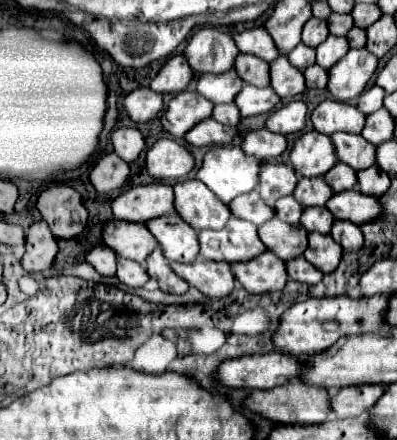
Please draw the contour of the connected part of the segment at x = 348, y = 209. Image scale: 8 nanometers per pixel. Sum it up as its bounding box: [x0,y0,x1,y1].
[325,190,379,224]

